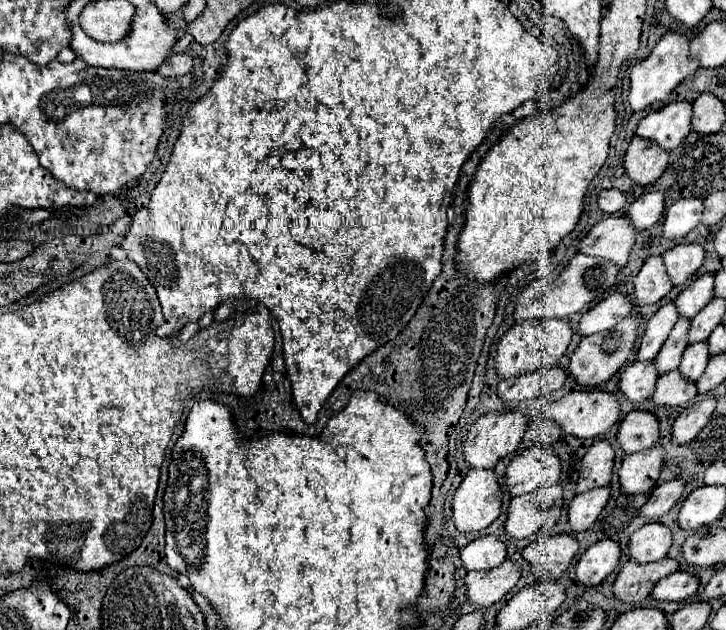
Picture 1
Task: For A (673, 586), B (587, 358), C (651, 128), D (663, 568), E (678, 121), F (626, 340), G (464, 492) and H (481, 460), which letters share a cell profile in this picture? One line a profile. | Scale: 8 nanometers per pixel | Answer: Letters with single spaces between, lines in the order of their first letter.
A
B F
C E
D
G
H

